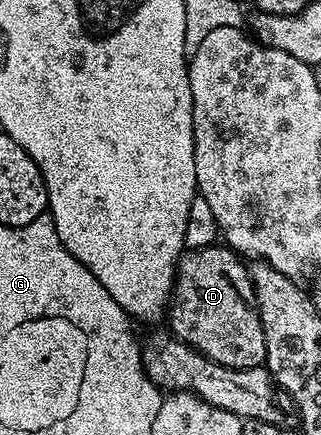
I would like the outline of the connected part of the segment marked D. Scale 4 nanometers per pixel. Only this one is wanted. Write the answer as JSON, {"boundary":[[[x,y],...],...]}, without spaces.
{"boundary":[[[212,246],[184,251],[175,269],[175,286],[169,301],[169,320],[174,339],[208,356],[226,368],[258,368],[266,361],[265,330],[261,326],[259,309],[255,306],[255,285],[251,282],[251,269],[244,257],[235,249]]]}

